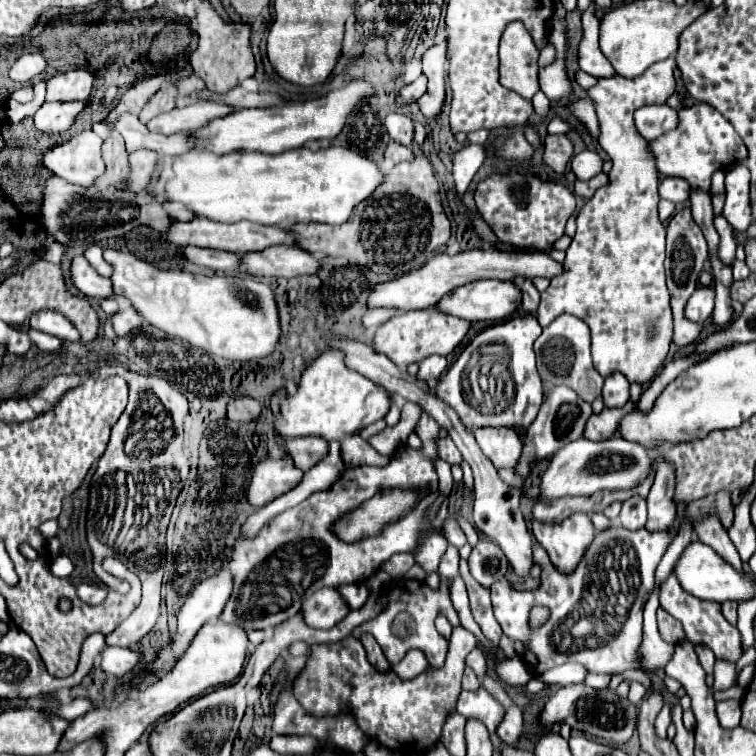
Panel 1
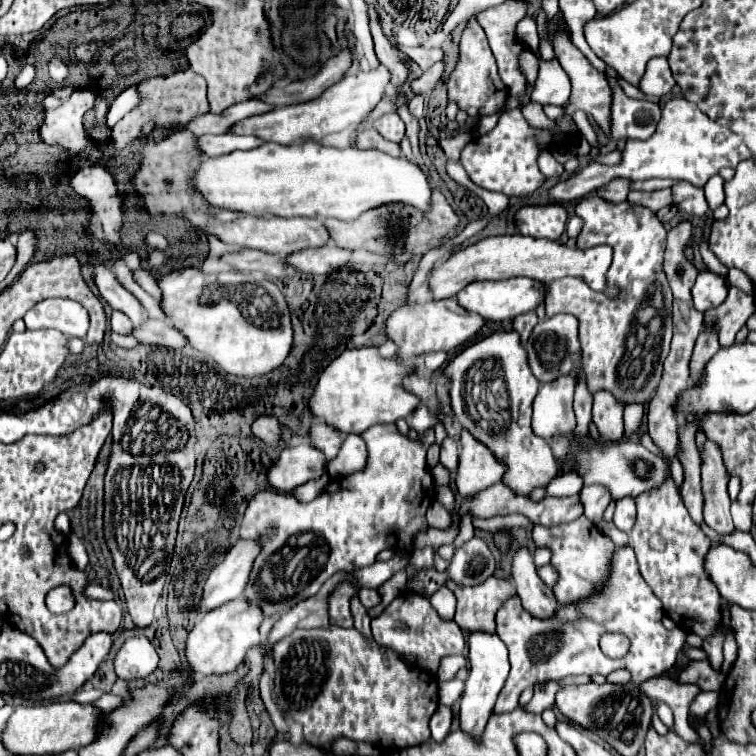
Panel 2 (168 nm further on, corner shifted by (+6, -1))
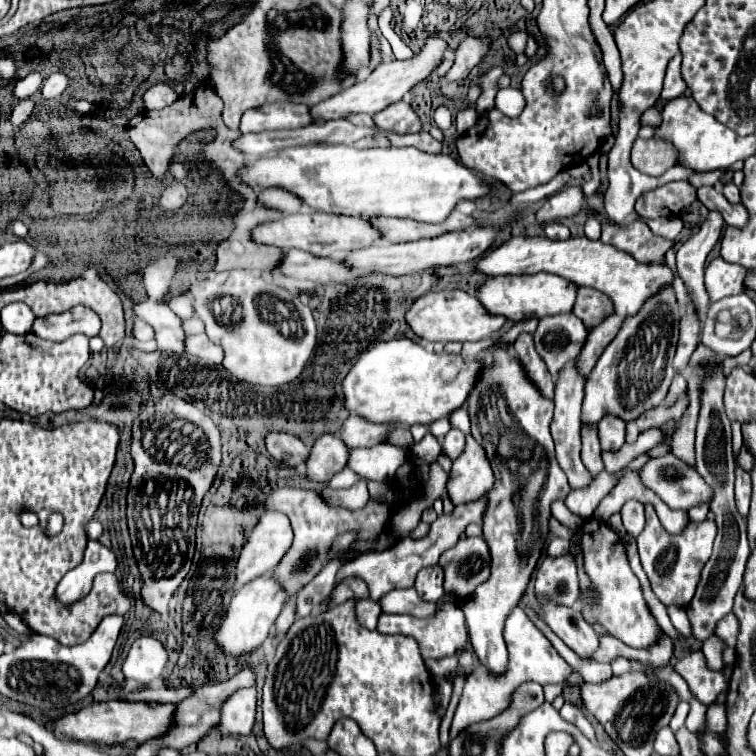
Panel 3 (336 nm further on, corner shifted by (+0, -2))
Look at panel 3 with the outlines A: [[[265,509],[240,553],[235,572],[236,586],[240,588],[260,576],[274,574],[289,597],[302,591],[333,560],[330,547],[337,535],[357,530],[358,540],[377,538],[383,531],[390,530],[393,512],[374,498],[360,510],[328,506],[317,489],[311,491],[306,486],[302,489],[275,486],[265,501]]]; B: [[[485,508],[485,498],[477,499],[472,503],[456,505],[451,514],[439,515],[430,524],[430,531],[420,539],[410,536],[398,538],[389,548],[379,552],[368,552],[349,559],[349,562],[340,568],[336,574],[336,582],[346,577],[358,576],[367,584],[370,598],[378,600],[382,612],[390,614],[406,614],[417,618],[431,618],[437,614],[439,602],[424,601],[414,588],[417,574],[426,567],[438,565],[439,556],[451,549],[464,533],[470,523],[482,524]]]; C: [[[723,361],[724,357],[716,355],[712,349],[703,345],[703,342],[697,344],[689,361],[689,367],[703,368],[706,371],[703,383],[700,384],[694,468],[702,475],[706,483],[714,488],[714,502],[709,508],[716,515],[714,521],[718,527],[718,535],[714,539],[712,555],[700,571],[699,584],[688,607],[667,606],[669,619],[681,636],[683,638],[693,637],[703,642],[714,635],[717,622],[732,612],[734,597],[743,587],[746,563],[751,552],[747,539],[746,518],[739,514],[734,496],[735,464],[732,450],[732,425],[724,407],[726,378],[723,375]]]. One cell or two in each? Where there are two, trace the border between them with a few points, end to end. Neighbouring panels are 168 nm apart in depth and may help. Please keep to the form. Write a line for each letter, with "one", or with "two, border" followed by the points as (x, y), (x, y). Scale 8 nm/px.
A: two, border (266, 510), (282, 512), (289, 519), (293, 531), (291, 544), (275, 567), (274, 573)
B: two, border (413, 587), (390, 590), (378, 600)
C: two, border (686, 608), (685, 612), (692, 636)

